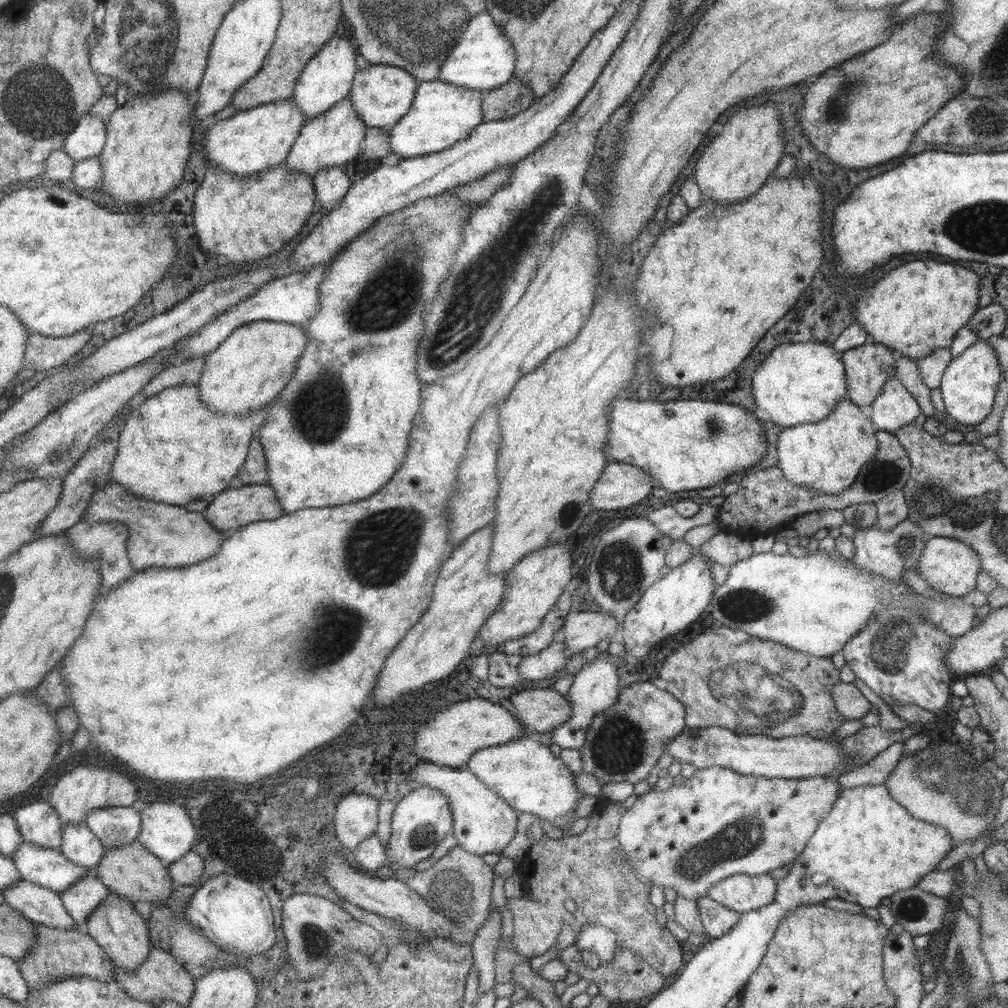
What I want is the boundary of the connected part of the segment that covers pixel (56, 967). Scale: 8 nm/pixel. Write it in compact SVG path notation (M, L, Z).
M36 923L37 934L34 945L30 948L31 954L27 958L19 960L19 966L25 980L33 991L46 989L53 981L67 977L91 977L103 982L113 982L116 980L115 968L117 964L113 962L106 950L86 931L80 927L64 929Z

